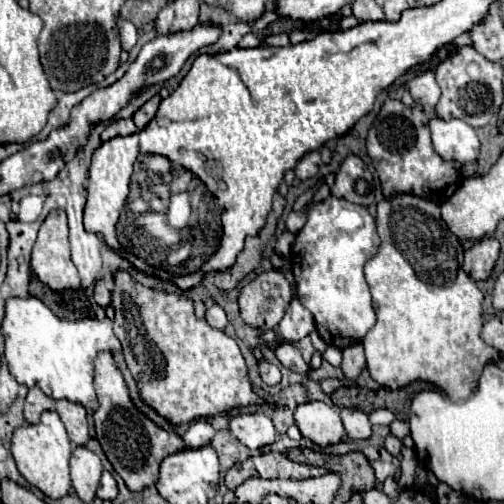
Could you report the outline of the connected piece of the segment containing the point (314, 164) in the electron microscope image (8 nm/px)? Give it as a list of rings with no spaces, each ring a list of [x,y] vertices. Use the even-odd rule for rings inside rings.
[[[312,151],[312,153],[304,155],[304,157],[298,161],[294,173],[296,173],[297,178],[304,181],[316,177],[316,175],[318,175],[318,169],[320,169],[320,153],[318,153],[318,151]]]

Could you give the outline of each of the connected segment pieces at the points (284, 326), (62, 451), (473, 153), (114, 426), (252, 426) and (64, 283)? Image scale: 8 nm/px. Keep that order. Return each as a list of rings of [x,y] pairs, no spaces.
[[[294,297],[292,303],[288,305],[288,309],[286,309],[286,313],[278,325],[278,331],[290,343],[296,343],[298,339],[302,339],[314,331],[314,317],[300,303],[298,297]]]
[[[46,411],[42,413],[40,423],[36,425],[24,425],[14,431],[12,435],[12,455],[16,461],[18,471],[24,475],[24,479],[40,489],[50,499],[62,499],[70,491],[70,473],[68,463],[72,455],[72,443],[66,435],[64,423],[58,413]]]
[[[438,115],[430,117],[430,133],[434,151],[444,159],[454,159],[458,167],[476,161],[480,151],[480,141],[476,129],[462,119],[442,119]]]
[[[100,353],[96,357],[96,377],[94,387],[98,393],[100,409],[94,413],[96,437],[112,463],[114,471],[124,479],[130,491],[142,491],[152,487],[158,481],[160,465],[168,455],[174,455],[184,449],[184,441],[176,433],[168,433],[156,427],[148,417],[144,417],[130,401],[128,387],[122,379],[122,373],[112,355]]]
[[[264,413],[236,415],[230,421],[230,433],[252,451],[268,447],[276,441],[276,427]]]
[[[62,209],[50,211],[44,219],[32,249],[32,269],[38,279],[54,291],[80,289],[80,277],[70,259],[68,225]]]

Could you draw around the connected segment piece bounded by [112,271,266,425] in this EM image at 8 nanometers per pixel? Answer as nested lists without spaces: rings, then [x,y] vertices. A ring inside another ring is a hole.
[[[116,273],[112,289],[112,307],[116,311],[114,331],[122,343],[126,365],[134,379],[138,377],[138,391],[142,401],[152,407],[170,425],[190,423],[194,419],[210,419],[222,413],[230,413],[236,407],[266,405],[266,399],[252,389],[248,367],[234,339],[222,331],[212,331],[206,319],[196,319],[194,305],[186,297],[176,297],[132,283],[128,273]]]

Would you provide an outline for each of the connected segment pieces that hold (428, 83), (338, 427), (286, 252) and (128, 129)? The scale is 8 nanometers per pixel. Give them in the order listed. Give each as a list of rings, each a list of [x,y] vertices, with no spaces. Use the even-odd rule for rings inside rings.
[[[424,71],[418,77],[414,77],[408,83],[408,91],[414,97],[416,105],[420,105],[420,107],[424,107],[428,111],[434,109],[434,105],[440,99],[440,87],[438,87],[432,71]]]
[[[312,401],[312,403],[300,405],[294,417],[302,437],[310,439],[320,447],[338,445],[348,439],[338,407],[328,407],[326,403]]]
[[[288,230],[284,231],[280,237],[278,237],[275,252],[278,255],[290,256],[291,247],[295,241],[295,235],[289,232]]]
[[[114,119],[114,121],[110,121],[110,123],[106,125],[106,129],[102,131],[100,139],[102,139],[102,141],[108,141],[108,139],[112,139],[112,137],[130,135],[130,133],[134,133],[134,131],[136,131],[136,125],[134,125],[132,119]]]

